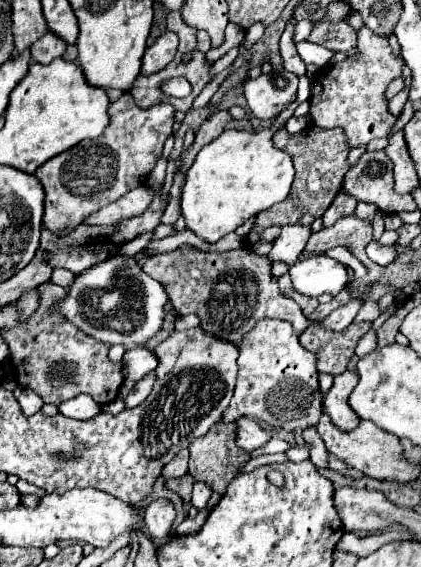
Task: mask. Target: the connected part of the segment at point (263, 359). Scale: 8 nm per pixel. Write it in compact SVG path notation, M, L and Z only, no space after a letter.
M261 319L239 343L239 375L235 395L223 413L223 421L257 417L275 427L297 431L315 425L321 417L321 391L317 383L315 357L299 345L289 321Z

